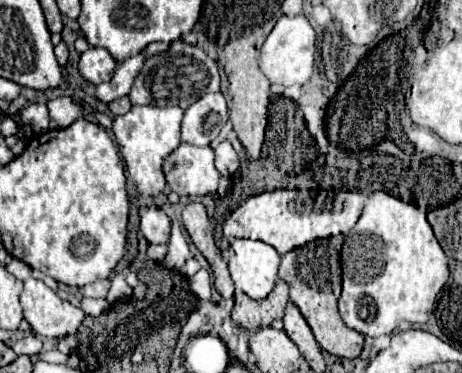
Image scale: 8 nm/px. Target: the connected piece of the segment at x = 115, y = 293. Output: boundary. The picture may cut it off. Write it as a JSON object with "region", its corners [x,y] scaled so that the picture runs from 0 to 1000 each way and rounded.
{"region":[[[247,732],[242,743],[242,769],[234,780],[234,812],[251,812],[251,807],[264,807],[264,802],[281,802],[286,796],[286,769],[277,769],[273,748],[268,748],[268,732]]]}

